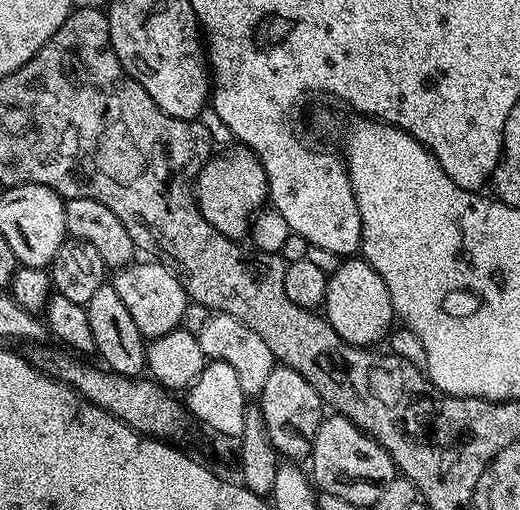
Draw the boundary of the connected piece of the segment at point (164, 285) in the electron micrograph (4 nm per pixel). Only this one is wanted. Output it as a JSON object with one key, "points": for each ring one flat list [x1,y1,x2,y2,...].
{"points":[[134,261,128,267,120,268,114,274,117,276,112,276,111,282,115,293,119,293,123,305,127,305,127,310,131,312,135,325,139,325,139,333,146,340,151,340,163,337,163,333,178,330,185,322,185,310,189,308,191,300,169,268,160,261,145,262,149,263]]}

